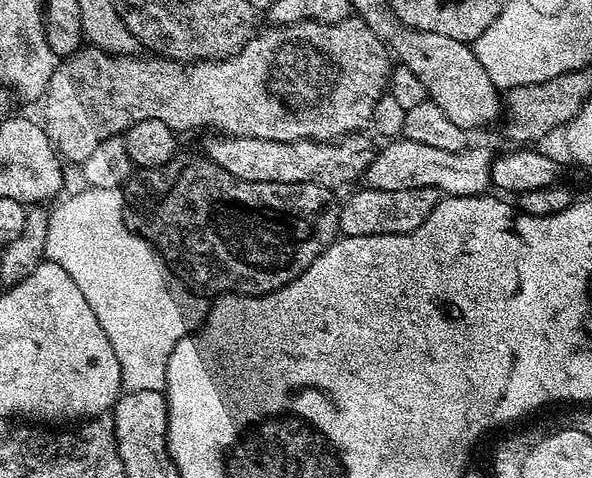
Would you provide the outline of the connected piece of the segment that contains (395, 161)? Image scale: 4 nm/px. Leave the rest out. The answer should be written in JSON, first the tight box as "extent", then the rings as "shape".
{"extent":[362,139,493,197],"shape":[[[396,139],[385,149],[381,148],[362,181],[369,189],[382,191],[410,191],[411,189],[436,189],[450,197],[479,197],[489,192],[492,185],[493,154],[484,149],[467,147],[458,153],[438,150],[422,143]]]}

